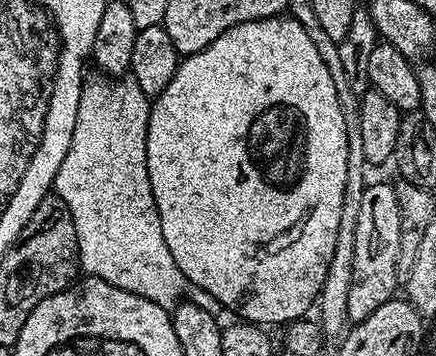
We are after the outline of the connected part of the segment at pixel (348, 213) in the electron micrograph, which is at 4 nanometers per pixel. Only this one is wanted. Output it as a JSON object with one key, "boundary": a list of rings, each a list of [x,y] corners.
{"boundary":[[[342,64],[340,68],[336,68],[336,72],[330,72],[330,78],[334,81],[335,90],[338,93],[338,104],[342,109],[343,122],[346,124],[348,148],[346,190],[343,196],[342,215],[339,218],[338,235],[335,239],[334,254],[327,270],[326,282],[323,283],[323,290],[318,297],[318,309],[320,308],[318,320],[321,325],[321,331],[327,337],[332,338],[332,336],[336,335],[339,337],[348,322],[346,305],[347,295],[350,290],[350,281],[353,278],[355,227],[358,224],[359,207],[362,206],[362,194],[368,185],[368,178],[366,178],[368,165],[365,162],[365,154],[363,153],[362,129],[359,127],[359,95],[348,83]]]}

